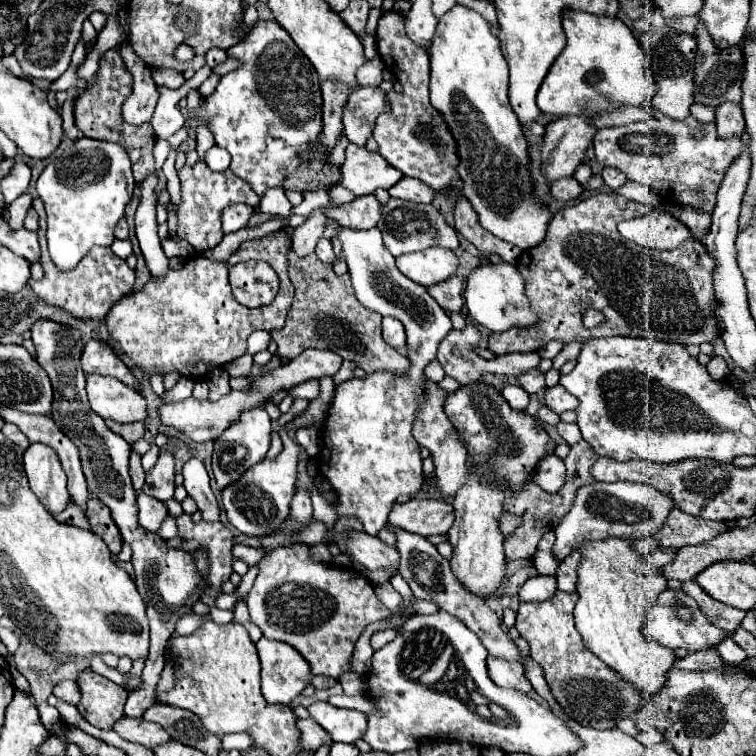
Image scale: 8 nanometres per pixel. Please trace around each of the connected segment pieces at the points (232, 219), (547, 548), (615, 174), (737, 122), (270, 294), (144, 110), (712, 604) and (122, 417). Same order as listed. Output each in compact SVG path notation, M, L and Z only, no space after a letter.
M233 204L233 206L227 206L221 214L221 222L223 222L223 232L229 234L229 232L237 232L241 228L245 228L249 216L253 214L253 208L247 206L247 204Z
M553 532L545 534L541 538L541 542L539 542L539 548L537 548L535 556L533 556L533 564L535 564L539 574L549 574L549 576L557 574L559 560L553 554L553 544L555 544L555 534Z
M603 168L603 180L605 184L611 188L611 190L619 190L625 182L627 182L627 176L615 168Z
M721 104L717 108L717 134L721 138L729 138L729 136L741 136L745 132L745 118L741 112L741 104Z
M239 262L229 270L233 296L247 308L271 304L279 290L279 278L265 262Z
M123 42L119 46L119 54L121 54L127 70L133 74L133 92L123 104L123 118L129 124L149 122L153 116L153 110L157 106L157 100L159 100L159 92L151 78L151 70L133 52L131 44Z
M693 582L685 584L683 590L687 592L687 596L695 598L695 602L699 604L699 608L703 610L703 614L719 628L727 630L727 632L735 632L743 620L743 616L747 614L745 610L739 610L739 608L733 608L733 606L727 606L727 604L721 604L717 600L713 600L711 596L705 596L705 592L701 592L701 588Z
M87 376L87 396L93 412L103 420L135 422L145 420L147 416L143 396L111 376Z

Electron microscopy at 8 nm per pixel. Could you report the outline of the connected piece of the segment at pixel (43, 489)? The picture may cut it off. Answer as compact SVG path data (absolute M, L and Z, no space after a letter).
M31 444L25 450L25 472L33 494L51 514L57 514L67 506L67 476L53 448L45 444Z

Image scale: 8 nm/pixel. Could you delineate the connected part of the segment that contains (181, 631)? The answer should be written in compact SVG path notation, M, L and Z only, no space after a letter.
M189 612L189 614L185 614L185 616L177 622L175 632L177 632L179 636L193 634L193 632L203 624L203 622L205 622L205 616L199 616L199 614L195 614L195 612Z

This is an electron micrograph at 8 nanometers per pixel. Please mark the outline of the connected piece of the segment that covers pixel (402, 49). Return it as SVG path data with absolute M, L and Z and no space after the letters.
M391 10L385 12L379 18L377 26L377 48L381 48L381 60L385 66L395 74L399 84L403 86L403 92L391 92L389 98L389 112L383 112L373 130L373 138L379 144L379 154L403 176L417 178L431 186L435 192L445 192L457 188L455 182L461 182L457 176L457 142L449 132L449 126L445 124L445 118L441 118L441 112L437 112L429 102L429 56L427 50L419 44L413 44L405 32L405 18Z

